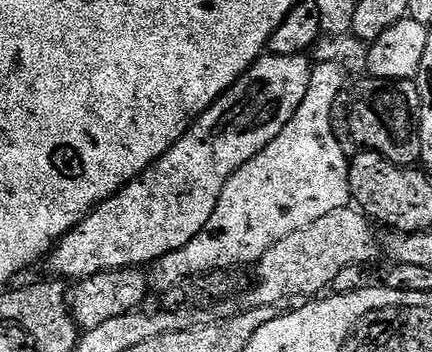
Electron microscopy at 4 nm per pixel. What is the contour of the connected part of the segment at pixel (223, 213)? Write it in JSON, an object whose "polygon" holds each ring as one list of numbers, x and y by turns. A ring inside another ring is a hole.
{"polygon":[[324,61,320,64,317,62,313,66,310,87,306,91,306,99,302,99,302,107,298,107,298,111,294,111,294,119,290,119,290,123,286,123,286,127,282,127,280,134,267,147,262,149,258,155,254,155,254,159,250,159,238,171,234,171,234,175,226,183,226,187,222,187,222,195,218,199,218,207,214,207,214,215,210,215,210,219,206,219,206,227,202,227,202,231,198,231,198,235,194,235,194,239,190,239,190,243,186,243,186,247,182,247,173,253,167,253,166,256,160,258,158,263,151,266,150,281,155,288,157,285,157,290,163,291,169,289,171,285,178,283,183,277,189,277,190,275,202,275,215,269,236,271,239,265,255,266,266,255,266,251,270,251,270,247,274,247,274,243,286,239,286,235,294,235,294,231,302,231,302,227,310,227,310,223,322,219,322,215,330,215,330,211,349,208,352,201,350,179,348,178,350,157,349,154,344,154,344,149,340,146,340,141,336,138,335,131,332,130,332,108,335,107,336,100,339,99,340,92,344,89,345,77,346,71,343,65,336,61]]}

